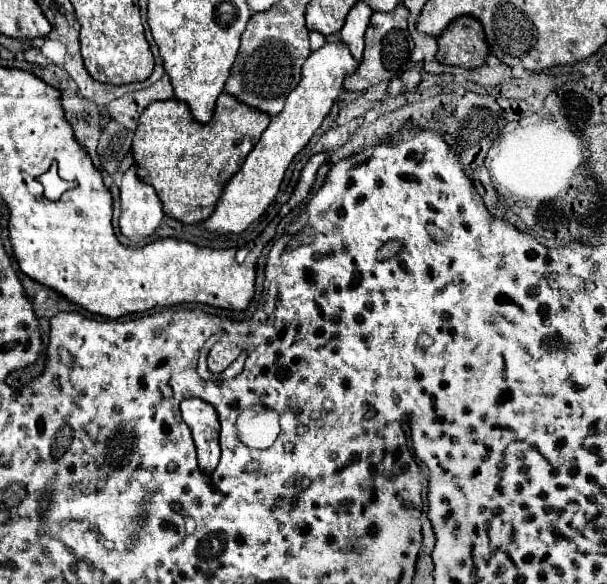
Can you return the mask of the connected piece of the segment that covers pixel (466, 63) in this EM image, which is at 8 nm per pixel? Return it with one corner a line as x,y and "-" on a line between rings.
457,17
451,25
437,37
437,61
457,67
479,67
489,55
489,45
481,23
475,17

